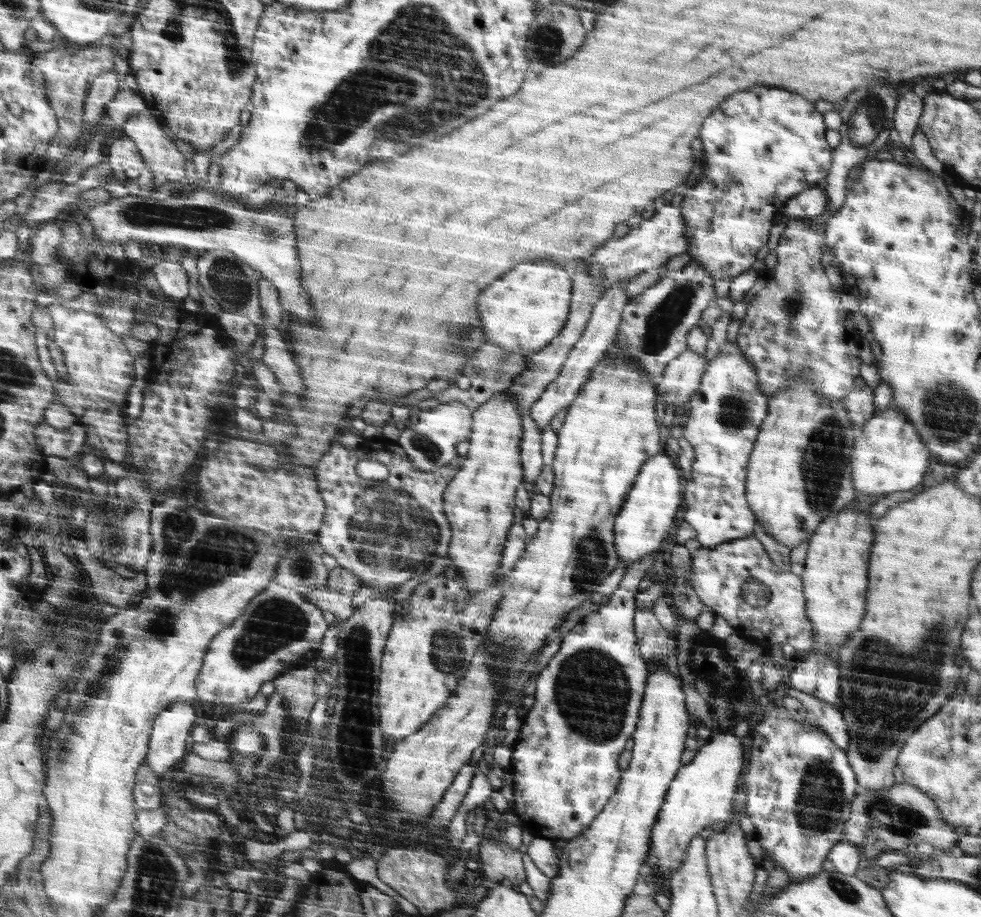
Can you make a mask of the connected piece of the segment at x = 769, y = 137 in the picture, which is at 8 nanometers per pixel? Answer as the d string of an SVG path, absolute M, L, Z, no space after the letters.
M752 86L750 90L726 98L726 102L710 114L710 122L702 124L700 140L705 155L699 160L702 178L685 190L681 203L685 232L690 240L690 262L697 262L715 281L733 279L755 264L756 252L768 242L774 210L782 208L788 198L796 197L829 176L833 155L824 134L826 124L816 103L794 91Z

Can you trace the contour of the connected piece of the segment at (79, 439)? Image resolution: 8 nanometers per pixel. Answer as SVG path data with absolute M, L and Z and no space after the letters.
M42 424L38 428L38 444L40 444L42 452L46 452L48 456L72 458L72 456L80 454L86 444L86 428L76 424L62 432L50 424Z

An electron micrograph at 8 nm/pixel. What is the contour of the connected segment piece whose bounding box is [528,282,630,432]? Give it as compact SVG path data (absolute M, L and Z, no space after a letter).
M613 284L611 288L606 289L604 294L598 299L598 302L593 306L591 317L588 324L580 337L580 340L574 345L574 348L569 352L566 362L560 369L560 374L546 387L544 393L532 405L528 412L532 415L534 422L537 424L539 431L542 432L545 426L549 425L552 417L564 407L570 406L578 390L582 389L582 385L589 379L594 367L601 361L605 352L611 347L617 338L618 329L621 319L621 312L624 306L630 300L625 291L625 284Z

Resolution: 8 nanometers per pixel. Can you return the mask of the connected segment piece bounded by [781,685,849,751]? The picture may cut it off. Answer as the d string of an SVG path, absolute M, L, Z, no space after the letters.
M784 685L781 692L799 700L807 710L807 719L818 727L818 731L828 735L842 750L847 750L849 736L846 734L846 722L839 709L796 688Z

